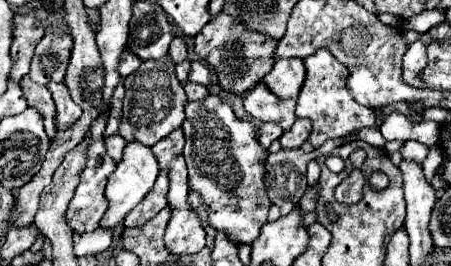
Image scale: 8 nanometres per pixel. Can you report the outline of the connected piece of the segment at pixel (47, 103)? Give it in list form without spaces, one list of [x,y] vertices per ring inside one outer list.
[[[25,75],[21,79],[21,89],[23,89],[23,95],[25,95],[29,107],[35,107],[41,113],[41,117],[45,121],[45,131],[53,139],[55,133],[57,133],[55,121],[53,121],[53,117],[55,117],[55,103],[53,103],[53,97],[51,97],[49,89],[43,87],[43,85],[33,83],[29,75]]]

